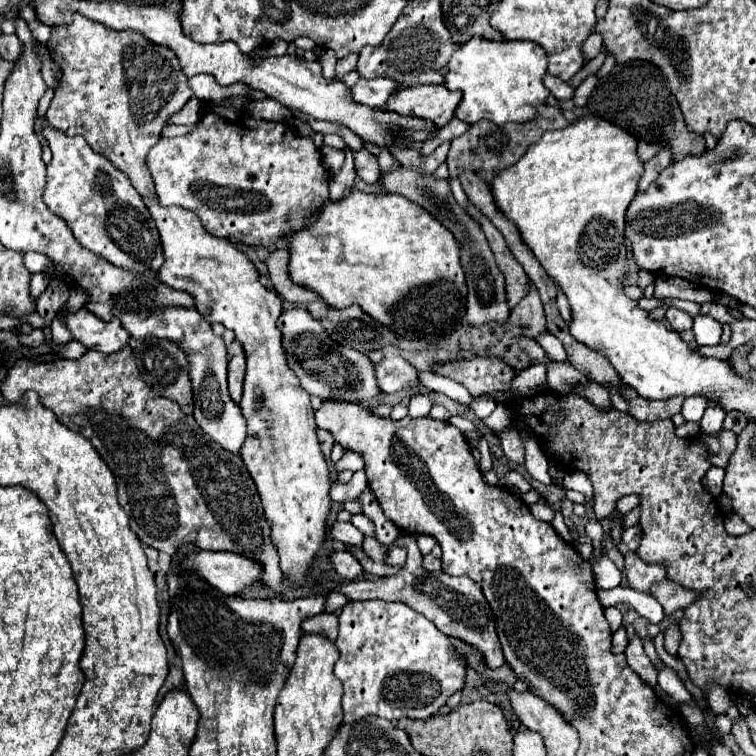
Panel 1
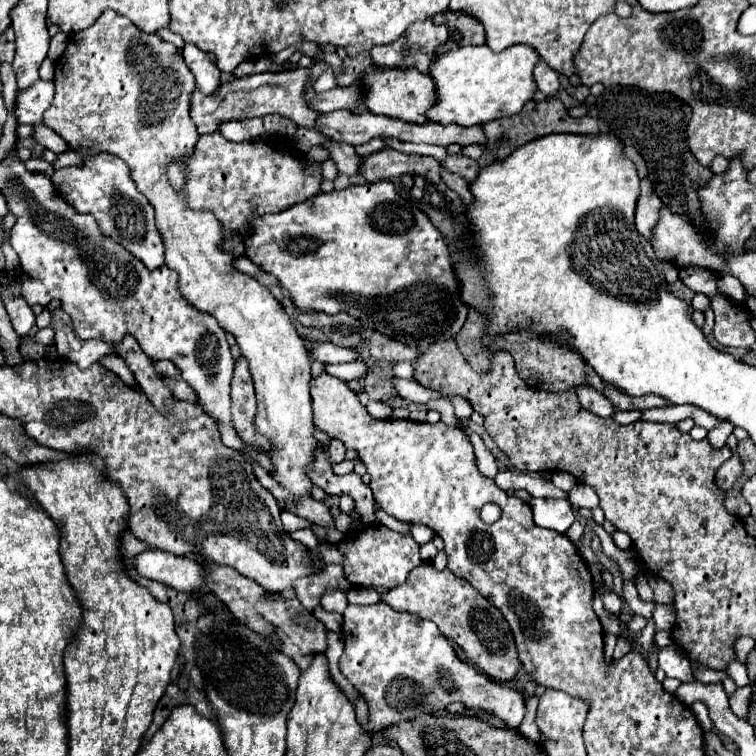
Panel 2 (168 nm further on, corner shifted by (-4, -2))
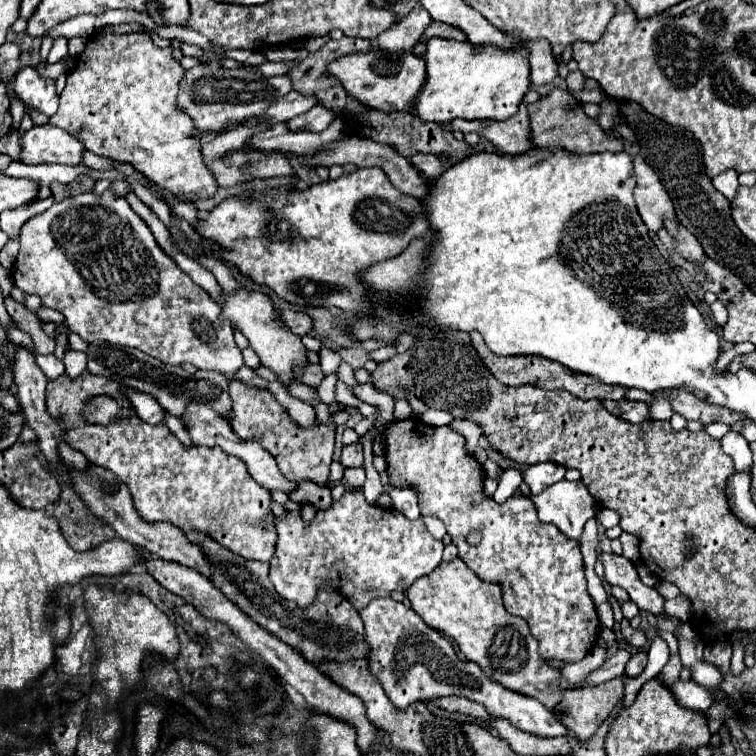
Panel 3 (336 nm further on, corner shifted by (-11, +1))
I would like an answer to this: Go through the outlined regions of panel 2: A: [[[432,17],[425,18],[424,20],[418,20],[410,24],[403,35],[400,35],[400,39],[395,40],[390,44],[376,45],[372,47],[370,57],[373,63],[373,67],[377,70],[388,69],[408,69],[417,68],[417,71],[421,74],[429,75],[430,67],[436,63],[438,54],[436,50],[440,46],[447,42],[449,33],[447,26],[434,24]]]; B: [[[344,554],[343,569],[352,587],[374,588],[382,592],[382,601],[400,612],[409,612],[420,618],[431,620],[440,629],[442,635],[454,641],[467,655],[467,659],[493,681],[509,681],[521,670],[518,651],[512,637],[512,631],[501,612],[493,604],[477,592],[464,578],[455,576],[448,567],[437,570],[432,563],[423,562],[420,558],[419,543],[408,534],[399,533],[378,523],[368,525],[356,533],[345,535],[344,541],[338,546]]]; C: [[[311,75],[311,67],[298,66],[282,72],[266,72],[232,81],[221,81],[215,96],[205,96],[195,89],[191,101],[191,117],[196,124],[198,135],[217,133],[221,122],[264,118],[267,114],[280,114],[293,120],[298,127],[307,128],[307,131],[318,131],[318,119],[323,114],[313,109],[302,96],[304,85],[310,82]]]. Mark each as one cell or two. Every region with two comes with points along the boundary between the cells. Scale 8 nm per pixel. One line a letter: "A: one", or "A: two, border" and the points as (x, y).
A: one
B: two, border (423, 563), (414, 567), (407, 574), (404, 581), (382, 592)
C: one

